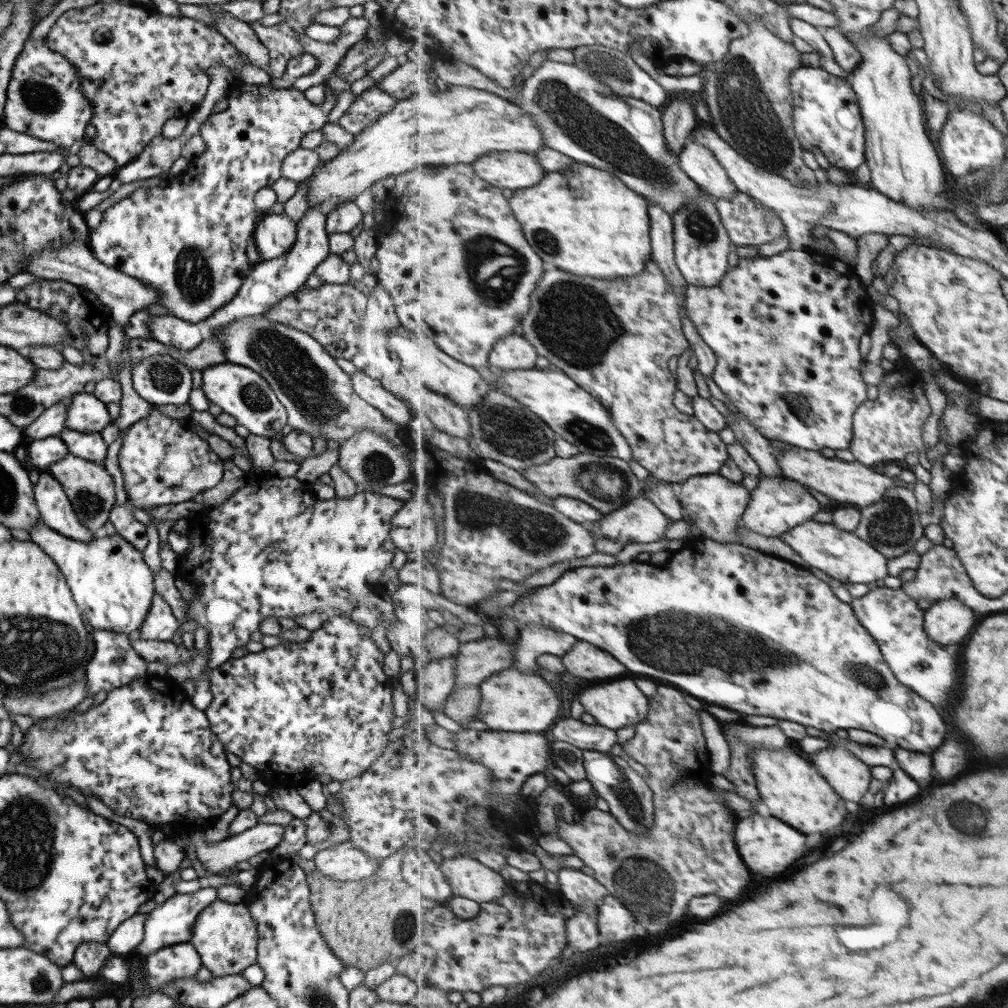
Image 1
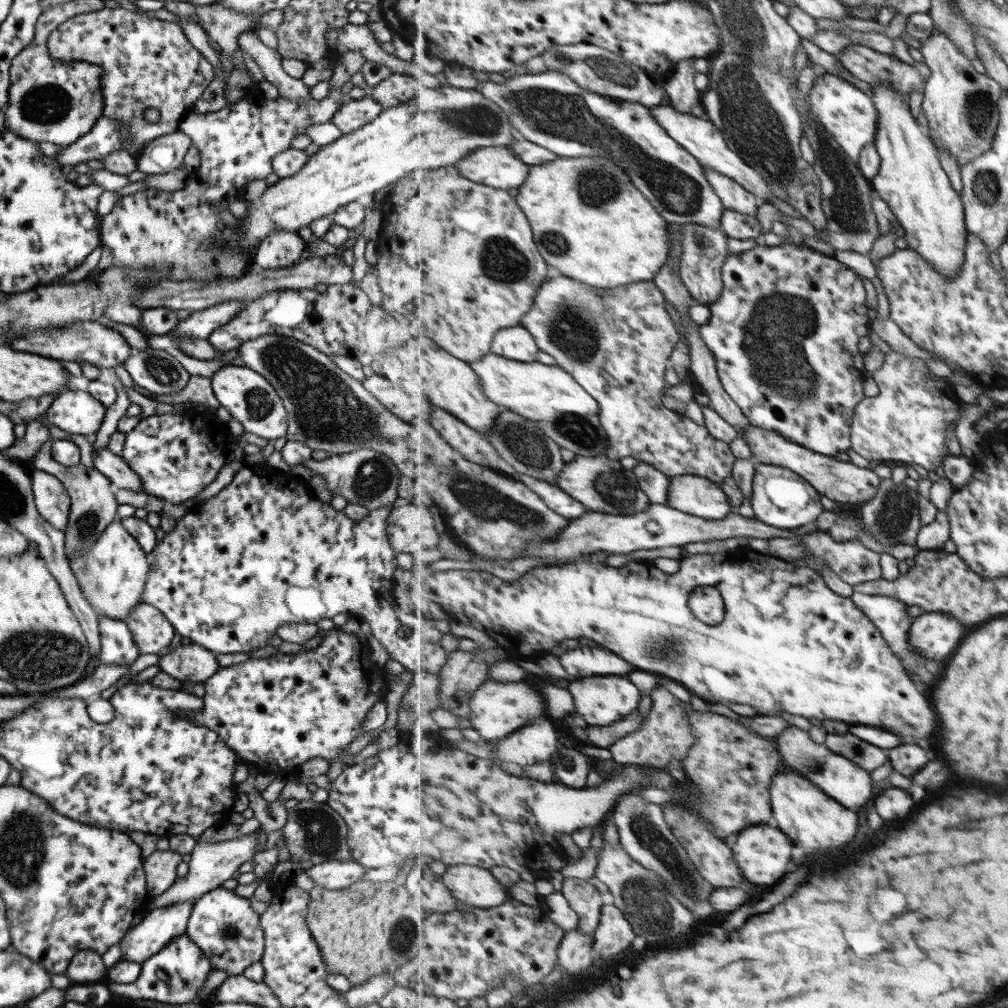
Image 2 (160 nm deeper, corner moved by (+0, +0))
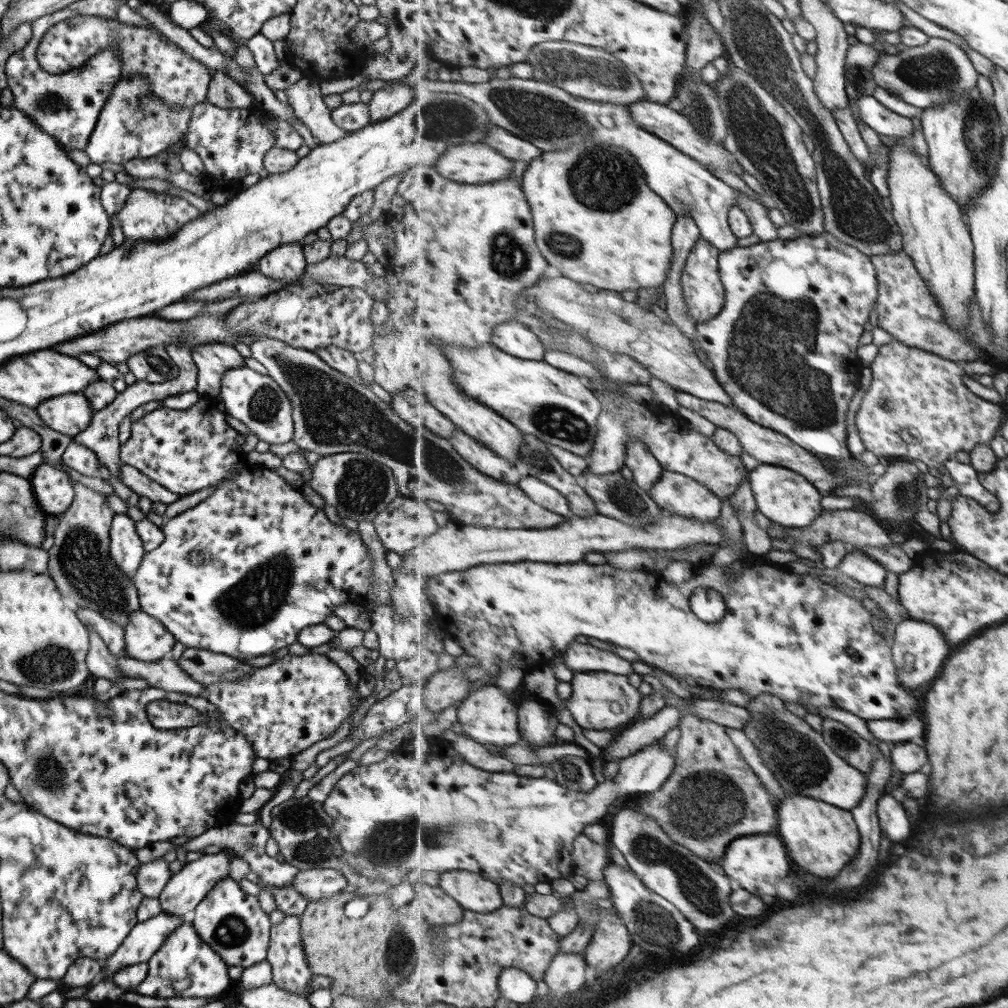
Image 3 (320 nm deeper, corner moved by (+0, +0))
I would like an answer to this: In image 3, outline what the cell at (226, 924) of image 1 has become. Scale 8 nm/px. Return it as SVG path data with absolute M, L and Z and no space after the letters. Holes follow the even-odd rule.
M224 876L217 881L209 892L197 903L193 909L193 920L190 922L201 940L208 944L221 957L226 965L239 965L243 968L261 962L266 958L266 952L269 942L269 916L260 909L258 898L248 896L239 889L238 882L232 878Z

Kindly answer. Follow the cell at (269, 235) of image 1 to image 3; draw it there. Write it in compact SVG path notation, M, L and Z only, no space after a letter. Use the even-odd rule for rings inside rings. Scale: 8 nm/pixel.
M289 243L275 247L267 252L255 265L255 270L263 277L283 283L297 281L305 270L305 258L301 244Z

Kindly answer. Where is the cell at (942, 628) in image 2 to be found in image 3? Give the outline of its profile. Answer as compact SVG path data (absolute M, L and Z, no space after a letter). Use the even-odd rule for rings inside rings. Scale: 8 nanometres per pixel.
M911 618L896 625L891 647L898 667L898 677L901 678L902 685L910 690L917 690L925 682L931 682L941 672L945 660L951 654L951 646L947 642L946 635L934 623Z

